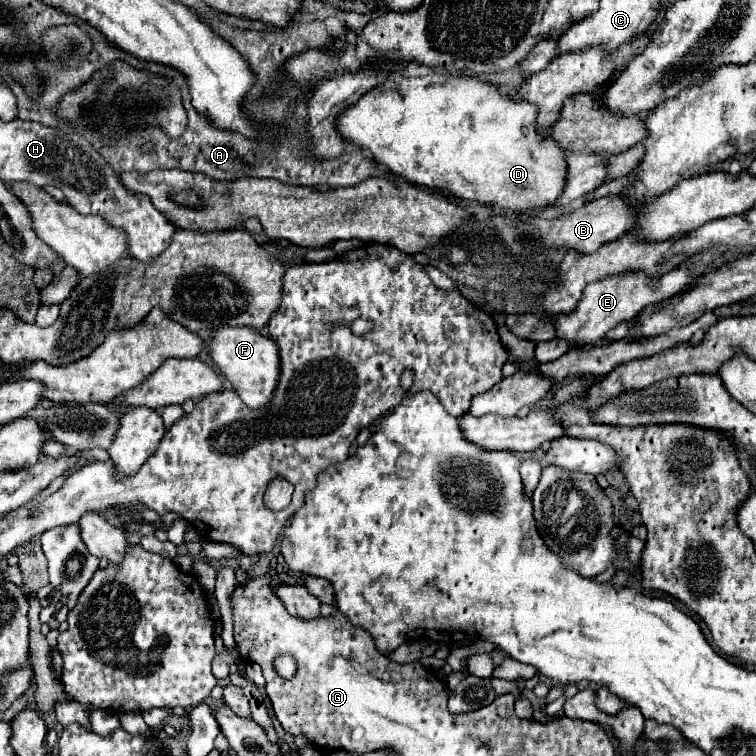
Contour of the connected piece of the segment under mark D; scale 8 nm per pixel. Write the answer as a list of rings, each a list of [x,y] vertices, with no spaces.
[[[426,74],[416,78],[390,76],[384,84],[362,94],[352,108],[344,108],[334,124],[342,140],[372,152],[378,164],[410,184],[430,190],[448,190],[456,198],[480,204],[498,204],[504,212],[524,212],[550,206],[564,188],[566,176],[564,150],[554,144],[550,136],[542,138],[536,134],[534,120],[534,104],[512,102],[508,96],[500,96],[488,82],[466,76]]]

